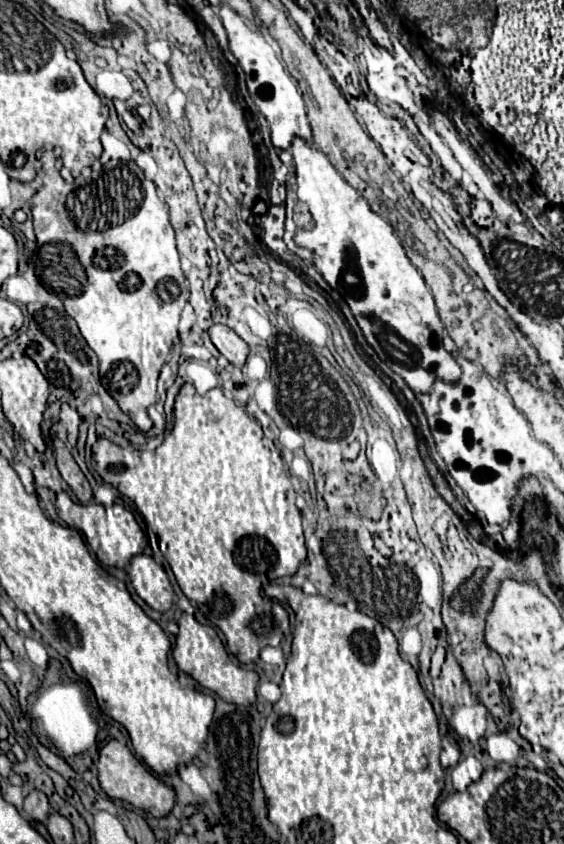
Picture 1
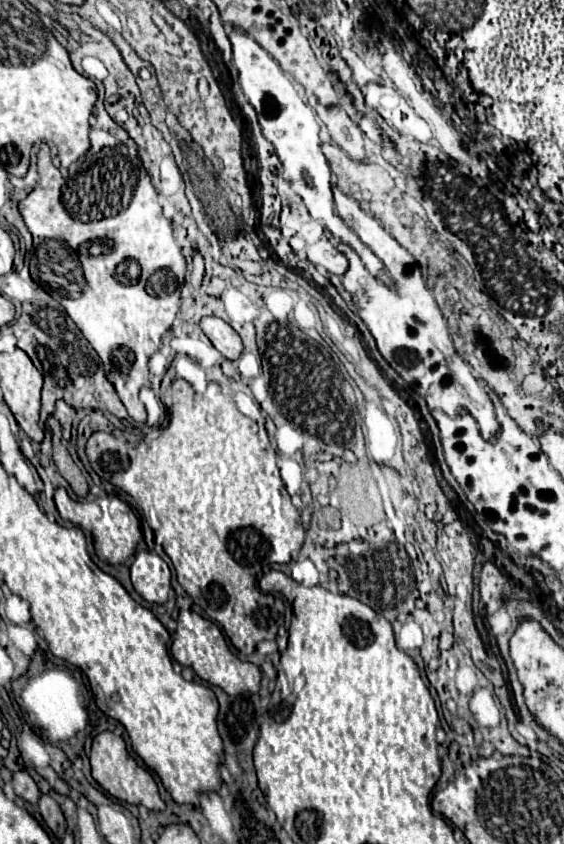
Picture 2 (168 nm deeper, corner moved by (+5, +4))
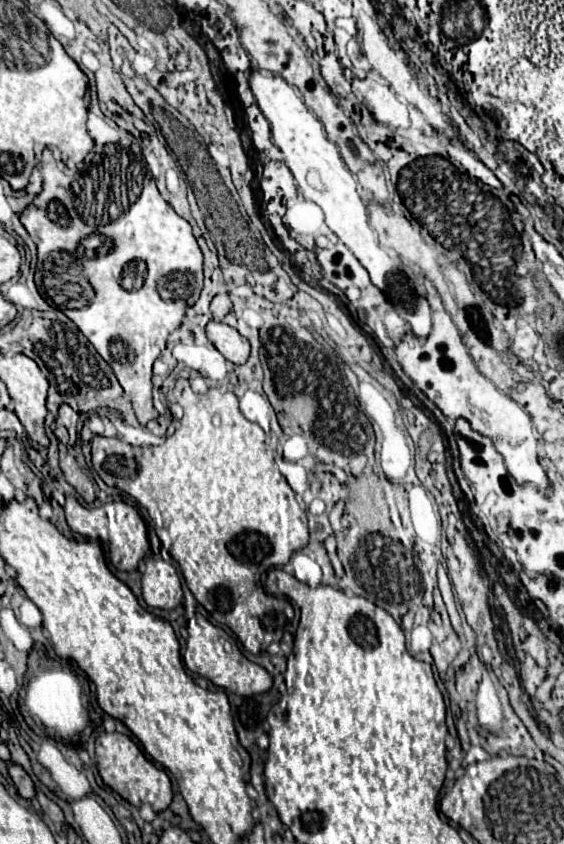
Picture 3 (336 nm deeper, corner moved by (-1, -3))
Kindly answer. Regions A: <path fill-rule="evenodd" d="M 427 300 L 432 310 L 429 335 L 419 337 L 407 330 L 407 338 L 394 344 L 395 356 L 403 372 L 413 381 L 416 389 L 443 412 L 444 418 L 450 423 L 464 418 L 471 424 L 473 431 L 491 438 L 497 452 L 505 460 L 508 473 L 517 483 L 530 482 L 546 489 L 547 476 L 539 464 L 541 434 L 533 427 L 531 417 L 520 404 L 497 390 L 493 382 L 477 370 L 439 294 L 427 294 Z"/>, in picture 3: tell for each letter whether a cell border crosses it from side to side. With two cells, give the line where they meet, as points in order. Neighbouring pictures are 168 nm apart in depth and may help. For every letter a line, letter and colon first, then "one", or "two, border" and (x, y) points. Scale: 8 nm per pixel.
A: one

